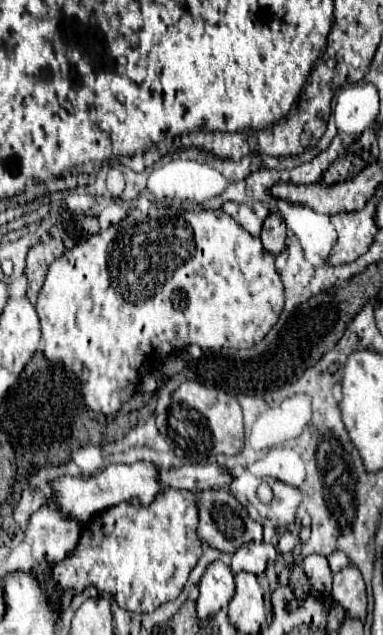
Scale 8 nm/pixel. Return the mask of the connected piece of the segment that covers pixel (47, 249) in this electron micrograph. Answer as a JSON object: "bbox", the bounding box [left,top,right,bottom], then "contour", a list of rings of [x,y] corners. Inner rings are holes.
{"bbox":[25,239,65,303],"contour":[[[51,239],[47,243],[39,243],[35,247],[31,247],[29,255],[27,255],[27,269],[25,269],[25,275],[29,279],[29,291],[27,291],[27,297],[31,303],[37,301],[37,295],[43,287],[43,281],[45,281],[45,275],[47,275],[47,269],[49,265],[59,259],[63,255],[65,247],[59,239]]]}

